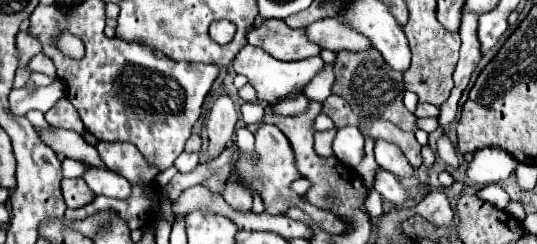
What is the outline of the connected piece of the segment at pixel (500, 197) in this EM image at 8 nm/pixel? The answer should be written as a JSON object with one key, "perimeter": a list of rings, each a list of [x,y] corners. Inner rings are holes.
{"perimeter":[[[485,185],[483,189],[477,191],[477,197],[485,199],[485,201],[489,201],[491,205],[501,207],[501,209],[505,209],[507,203],[509,203],[509,195],[501,189],[501,185]]]}

